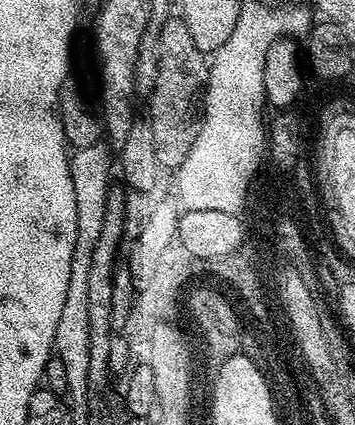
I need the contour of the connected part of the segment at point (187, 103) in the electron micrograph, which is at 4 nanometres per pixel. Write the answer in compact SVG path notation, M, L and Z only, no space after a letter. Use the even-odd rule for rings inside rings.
M174 19L164 22L158 32L158 45L161 47L161 75L154 93L154 111L148 117L150 144L154 147L152 155L159 169L177 170L184 158L188 158L188 150L192 150L192 142L198 133L200 105L208 79L208 60L192 42L188 26Z

